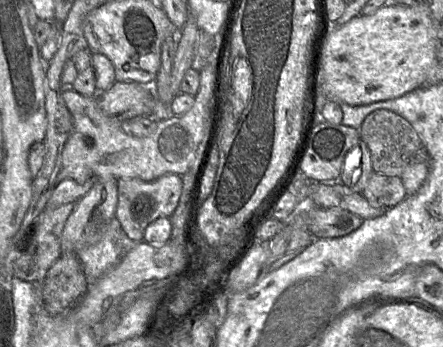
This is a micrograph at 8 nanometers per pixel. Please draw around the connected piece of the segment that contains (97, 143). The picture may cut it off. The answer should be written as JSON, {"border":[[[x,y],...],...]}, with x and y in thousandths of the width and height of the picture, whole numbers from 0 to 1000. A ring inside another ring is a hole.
{"border":[[[470,182],[449,210],[451,254],[436,308],[418,329],[359,346],[352,375],[323,398],[287,383],[278,372],[278,349],[237,331],[217,277],[194,280],[163,256],[142,256],[138,277],[163,331],[167,363],[140,435],[140,484],[153,496],[196,490],[219,513],[264,519],[307,513],[345,522],[384,499],[415,504],[472,375],[485,193]]]}

